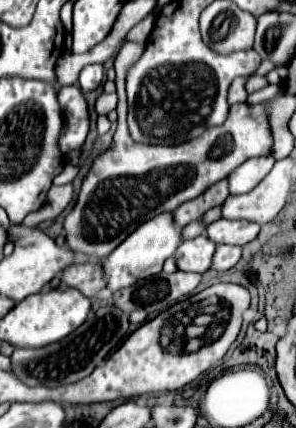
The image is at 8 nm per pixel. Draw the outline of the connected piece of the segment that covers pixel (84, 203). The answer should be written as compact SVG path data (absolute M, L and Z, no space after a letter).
M125 42L115 56L115 84L119 94L117 132L113 136L111 148L95 158L87 178L83 180L79 200L67 214L63 224L67 244L77 254L99 256L103 260L121 244L121 240L135 232L139 224L163 212L173 212L183 202L203 194L211 184L227 178L227 174L245 160L271 154L273 132L269 124L267 102L261 102L257 106L233 104L227 120L221 126L207 128L203 136L187 144L155 146L131 140L127 125L126 75L129 66L133 66L141 58L145 48L145 42Z

